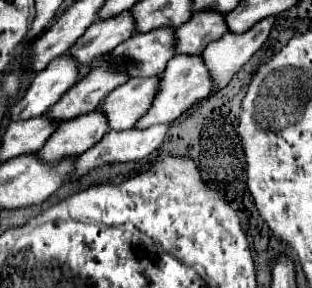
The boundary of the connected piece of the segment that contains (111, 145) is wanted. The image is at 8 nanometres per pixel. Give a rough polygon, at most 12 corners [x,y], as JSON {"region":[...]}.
{"region":[[166,124],[108,130],[76,160],[72,178],[96,166],[132,162],[152,154]]}

